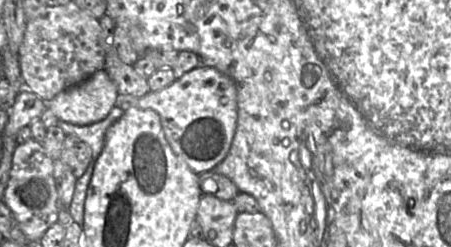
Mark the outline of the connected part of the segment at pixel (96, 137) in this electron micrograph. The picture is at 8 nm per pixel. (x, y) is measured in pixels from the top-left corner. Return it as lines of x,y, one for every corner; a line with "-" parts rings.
116,105
109,114
101,121
89,125
74,125
65,121
58,121
58,126
66,135
74,135
84,141
92,150
91,161
96,161
105,144
107,129
117,121
124,111

